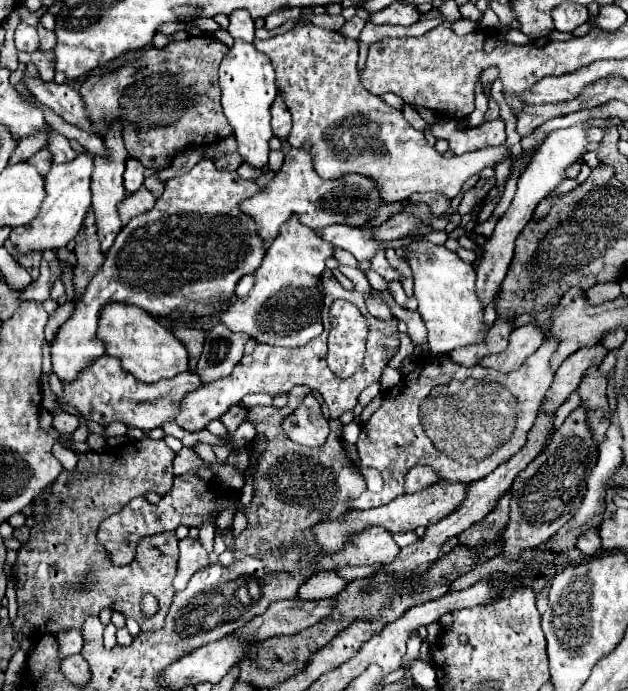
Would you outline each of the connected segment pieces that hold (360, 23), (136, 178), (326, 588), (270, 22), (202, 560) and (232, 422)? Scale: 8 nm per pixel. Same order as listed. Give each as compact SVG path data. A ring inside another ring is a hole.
M354 16L354 18L346 20L346 24L340 28L340 32L342 32L344 36L348 36L348 38L354 38L354 40L358 40L358 36L360 36L360 32L362 32L364 24L366 24L366 22L364 22L362 18Z
M128 158L126 162L126 172L124 172L124 188L128 194L136 192L140 186L144 184L144 166L134 160L134 158Z
M320 572L318 576L312 576L308 580L308 584L300 586L297 596L300 600L315 600L322 598L322 596L336 596L348 584L350 584L350 580L346 580L344 576L340 576L336 572Z
M284 8L284 10L276 10L276 12L272 12L268 18L266 18L266 28L268 30L274 30L274 28L278 28L278 26L282 26L286 20L290 20L290 18L298 18L302 14L302 10L300 8Z
M184 538L184 540L180 540L178 572L176 572L174 582L172 582L174 590L176 590L176 592L184 590L186 584L188 584L188 580L190 580L190 576L192 576L194 572L202 570L204 566L208 566L208 558L207 551L202 548L200 544L196 544L196 540L192 540L192 538Z
M234 404L232 408L228 408L228 412L222 416L222 424L228 428L230 434L236 432L236 428L244 422L246 418L246 408L242 404Z

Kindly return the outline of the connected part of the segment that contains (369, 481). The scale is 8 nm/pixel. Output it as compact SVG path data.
M356 463L359 471L364 476L367 489L371 492L381 491L383 488L383 479L380 473L373 468L362 468L359 463Z

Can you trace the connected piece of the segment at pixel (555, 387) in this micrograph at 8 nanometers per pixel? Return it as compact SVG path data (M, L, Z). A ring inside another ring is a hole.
M596 344L596 346L590 346L590 348L580 348L578 352L568 356L560 364L560 368L556 370L554 382L546 392L542 410L546 414L554 414L568 400L568 396L578 388L582 374L590 366L598 366L606 354L608 354L608 350L602 344Z

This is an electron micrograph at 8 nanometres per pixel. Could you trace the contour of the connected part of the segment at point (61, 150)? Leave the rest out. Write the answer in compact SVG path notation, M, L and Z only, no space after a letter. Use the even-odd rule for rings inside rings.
M50 130L50 136L48 136L48 144L46 144L46 146L48 146L48 150L52 152L56 164L68 162L68 160L76 158L76 152L70 148L68 138L64 138L62 134L58 134L56 130Z

